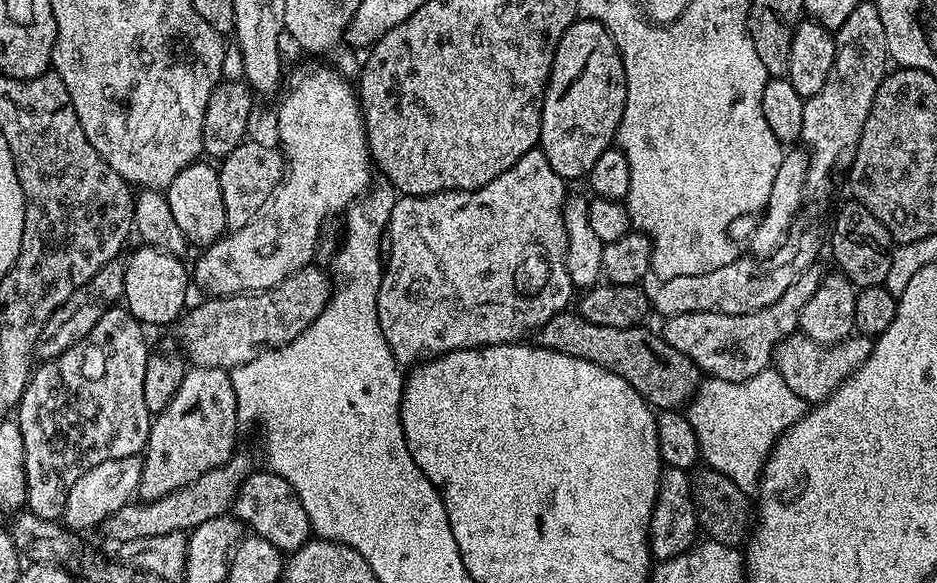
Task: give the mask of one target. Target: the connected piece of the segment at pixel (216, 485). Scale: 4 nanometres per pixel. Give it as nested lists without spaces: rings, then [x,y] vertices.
[[[243,450],[237,451],[222,466],[202,474],[194,482],[174,490],[157,500],[129,502],[104,520],[102,531],[117,545],[129,544],[138,538],[154,538],[155,535],[169,534],[171,531],[189,533],[202,526],[202,522],[210,522],[210,518],[225,515],[235,505],[236,495],[246,482],[248,475],[254,470],[252,460]]]

